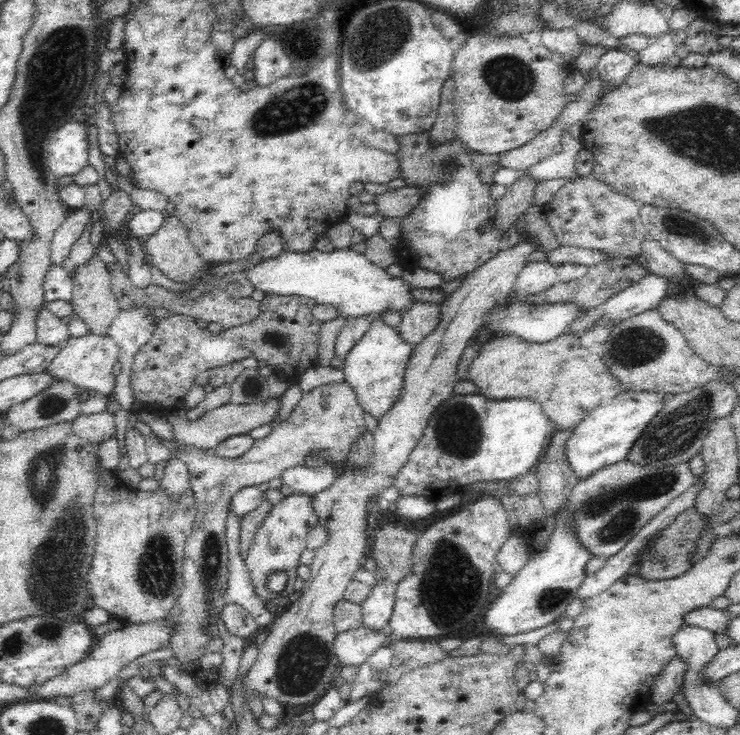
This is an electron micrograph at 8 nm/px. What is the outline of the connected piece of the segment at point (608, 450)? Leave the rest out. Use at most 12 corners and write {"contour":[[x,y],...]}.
{"contour":[[625,390],[572,429],[566,456],[578,478],[627,458],[664,406]]}

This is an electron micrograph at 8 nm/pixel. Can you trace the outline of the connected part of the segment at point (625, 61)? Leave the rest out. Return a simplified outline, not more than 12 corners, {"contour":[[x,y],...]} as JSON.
{"contour":[[623,48],[600,58],[593,73],[606,89],[622,84],[638,58]]}

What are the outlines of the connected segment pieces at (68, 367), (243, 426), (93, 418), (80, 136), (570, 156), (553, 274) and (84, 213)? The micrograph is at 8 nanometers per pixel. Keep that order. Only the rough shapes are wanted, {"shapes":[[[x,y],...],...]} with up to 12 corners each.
{"shapes":[[[70,337],[47,366],[55,379],[108,395],[119,346]],[[282,395],[223,404],[174,424],[174,440],[204,451],[278,416]],[[114,413],[79,414],[76,435],[99,444],[116,433]],[[88,124],[55,130],[48,167],[59,180],[89,164]],[[566,132],[563,150],[552,153],[542,166],[526,174],[540,182],[546,176],[576,181],[576,156],[583,149],[581,137]],[[531,262],[519,272],[512,290],[528,296],[559,281],[557,267]],[[92,210],[67,213],[51,242],[51,264],[62,265]]]}

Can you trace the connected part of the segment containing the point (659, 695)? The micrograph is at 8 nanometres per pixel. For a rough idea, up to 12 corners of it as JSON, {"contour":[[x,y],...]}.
{"contour":[[675,657],[655,678],[649,698],[672,702],[683,683],[686,663]]}

